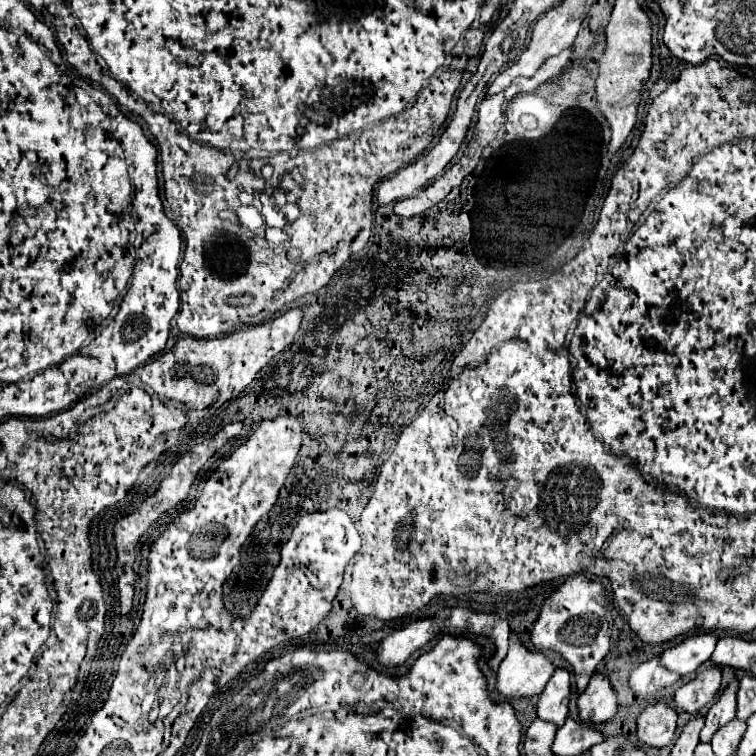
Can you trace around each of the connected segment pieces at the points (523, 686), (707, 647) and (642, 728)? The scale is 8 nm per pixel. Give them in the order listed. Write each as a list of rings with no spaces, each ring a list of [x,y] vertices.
[[[511,631],[509,651],[497,671],[497,691],[507,699],[539,695],[553,671],[555,665],[545,653],[529,649],[519,639],[519,633]]]
[[[695,633],[683,639],[679,645],[663,651],[661,663],[679,675],[697,671],[705,661],[709,661],[717,643],[715,633]]]
[[[663,701],[649,703],[637,717],[639,741],[653,747],[669,745],[673,741],[675,727],[677,727],[677,709]]]

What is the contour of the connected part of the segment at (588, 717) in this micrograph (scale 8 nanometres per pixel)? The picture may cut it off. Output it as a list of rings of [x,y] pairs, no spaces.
[[[595,671],[587,689],[579,697],[579,711],[583,723],[603,723],[609,721],[619,709],[617,693],[603,671]]]

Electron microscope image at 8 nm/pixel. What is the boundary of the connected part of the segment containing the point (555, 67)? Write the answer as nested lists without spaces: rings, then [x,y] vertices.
[[[561,51],[557,57],[547,59],[547,61],[541,65],[541,69],[539,69],[539,73],[537,73],[535,77],[531,77],[531,79],[527,79],[527,81],[511,83],[509,87],[539,87],[539,83],[541,83],[543,79],[551,79],[551,77],[555,77],[555,75],[559,75],[559,73],[563,71],[565,63],[569,61],[569,53],[571,53],[571,51]]]

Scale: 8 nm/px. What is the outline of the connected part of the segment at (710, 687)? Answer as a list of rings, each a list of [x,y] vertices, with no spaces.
[[[715,665],[707,667],[701,673],[697,673],[695,679],[687,681],[675,691],[675,705],[689,713],[697,713],[713,701],[719,687],[721,687],[721,669]]]

